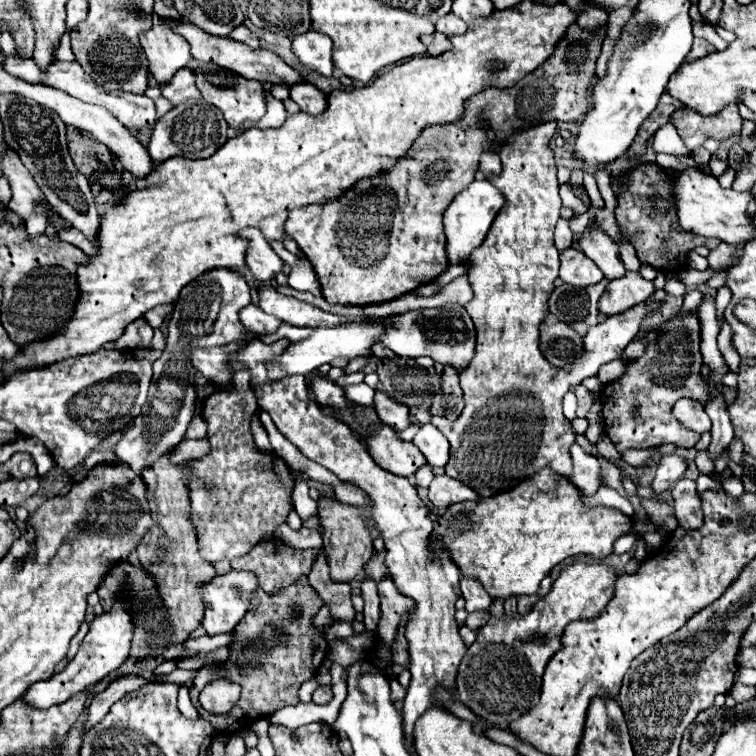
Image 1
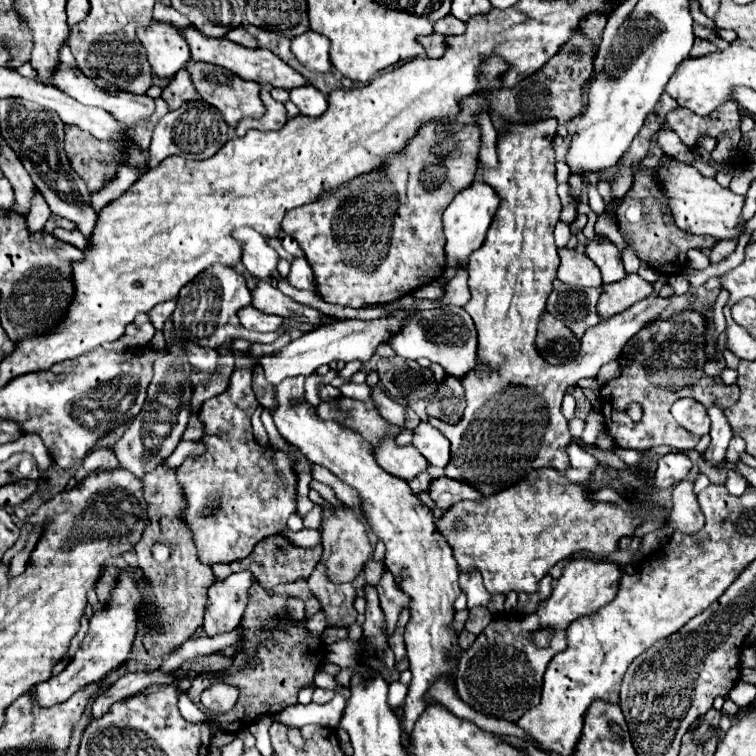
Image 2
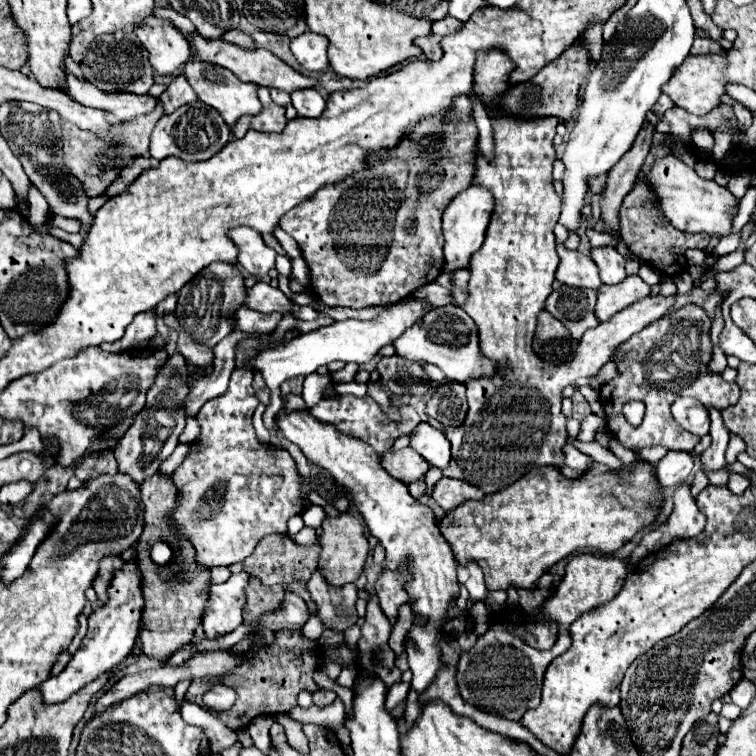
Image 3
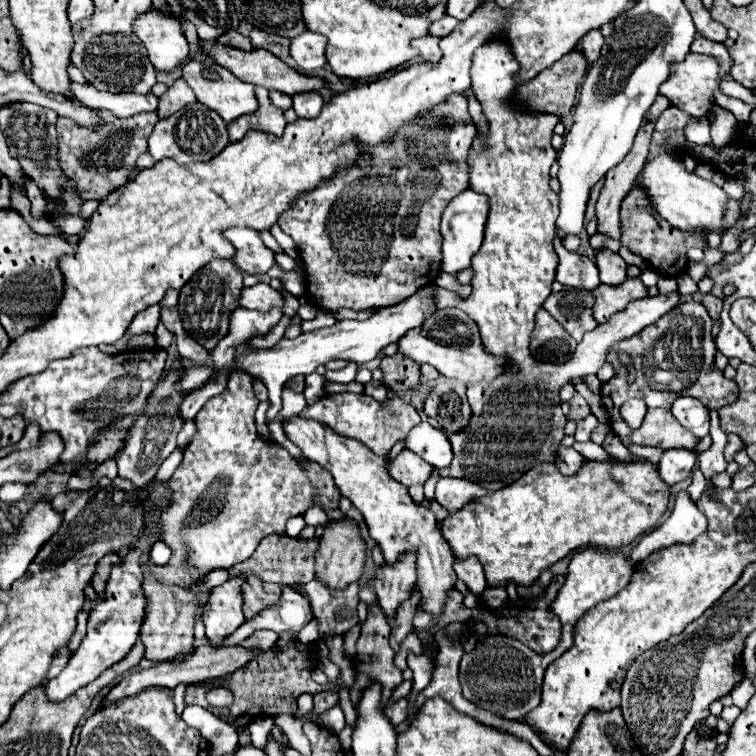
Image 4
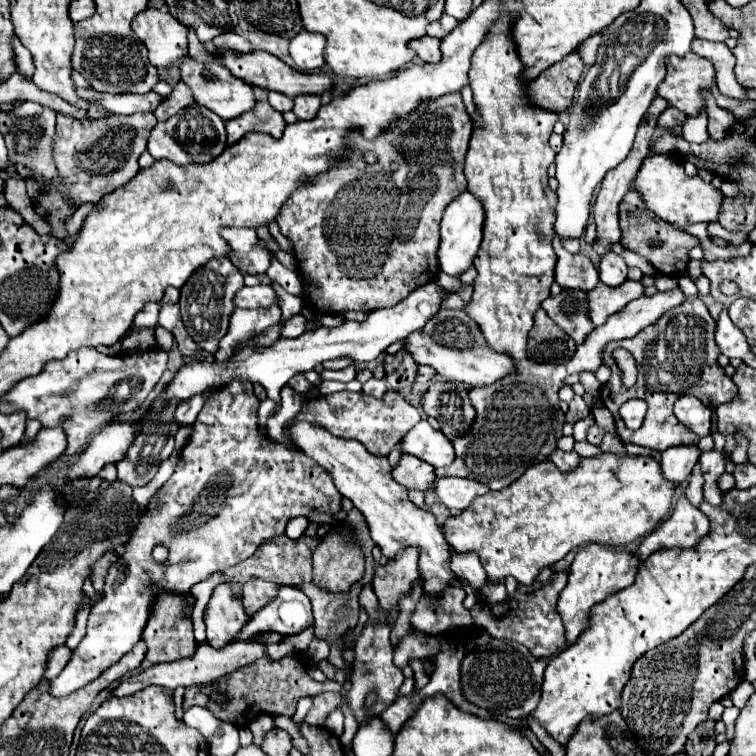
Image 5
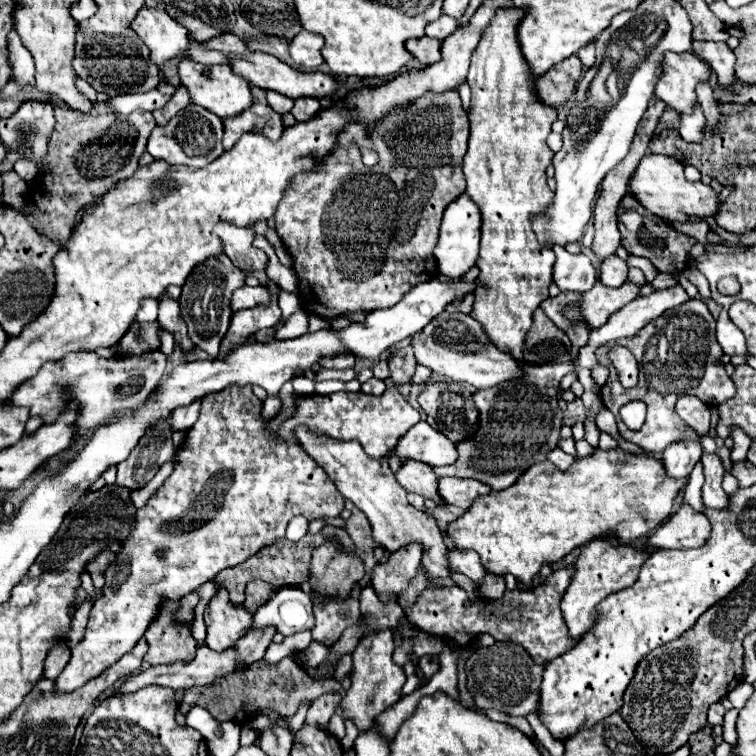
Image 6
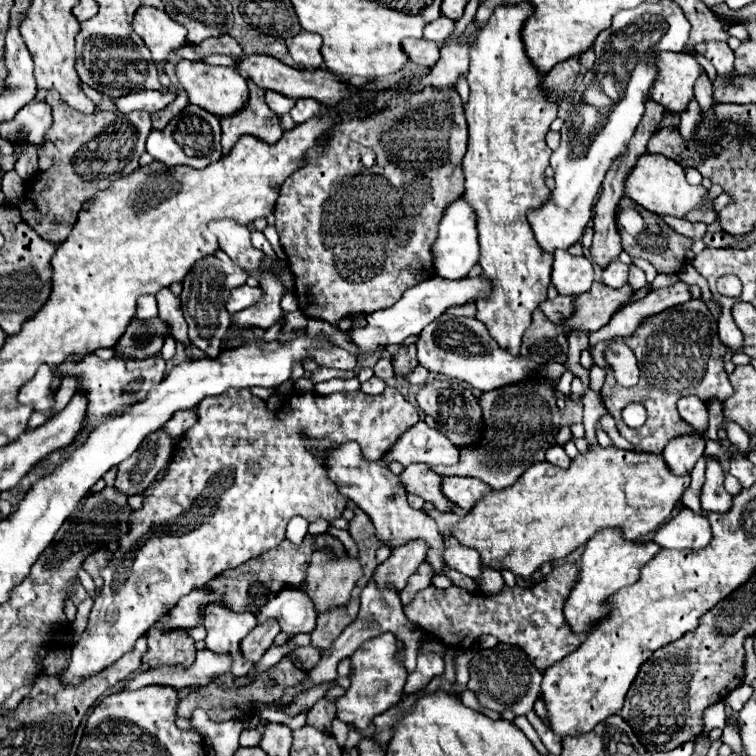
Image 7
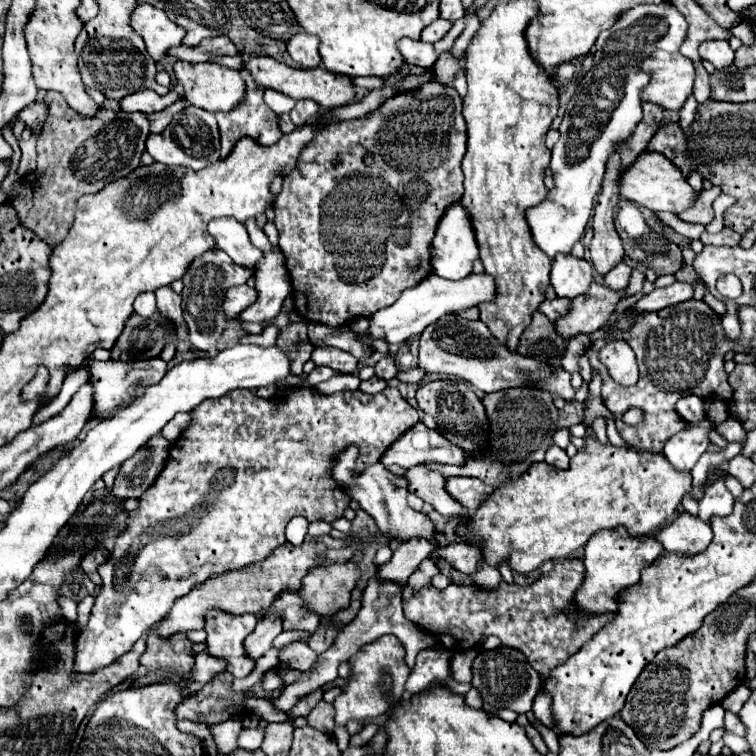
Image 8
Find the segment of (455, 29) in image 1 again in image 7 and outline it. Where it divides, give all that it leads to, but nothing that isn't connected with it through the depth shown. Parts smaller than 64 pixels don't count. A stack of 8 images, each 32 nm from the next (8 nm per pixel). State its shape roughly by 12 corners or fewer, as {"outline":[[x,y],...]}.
{"outline":[[440,16],[424,28],[424,38],[442,42],[452,30],[454,22]]}

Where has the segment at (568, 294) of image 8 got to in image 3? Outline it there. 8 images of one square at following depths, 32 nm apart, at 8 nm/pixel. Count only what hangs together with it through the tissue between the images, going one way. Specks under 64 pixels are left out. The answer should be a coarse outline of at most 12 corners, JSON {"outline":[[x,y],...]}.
{"outline":[[556,244],[556,280],[574,288],[600,288],[594,260]]}

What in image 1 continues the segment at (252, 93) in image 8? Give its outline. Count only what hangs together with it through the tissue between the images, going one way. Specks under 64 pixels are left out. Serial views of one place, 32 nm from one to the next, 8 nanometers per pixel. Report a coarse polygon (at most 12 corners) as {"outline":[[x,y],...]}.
{"outline":[[266,90],[266,114],[258,122],[244,122],[238,132],[248,128],[280,128],[288,112],[280,100]]}

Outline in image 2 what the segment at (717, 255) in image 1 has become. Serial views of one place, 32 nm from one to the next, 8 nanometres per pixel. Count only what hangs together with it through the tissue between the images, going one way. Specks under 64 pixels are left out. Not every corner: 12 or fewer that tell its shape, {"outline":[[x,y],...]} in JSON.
{"outline":[[720,240],[710,258],[724,260],[736,248],[736,240]]}

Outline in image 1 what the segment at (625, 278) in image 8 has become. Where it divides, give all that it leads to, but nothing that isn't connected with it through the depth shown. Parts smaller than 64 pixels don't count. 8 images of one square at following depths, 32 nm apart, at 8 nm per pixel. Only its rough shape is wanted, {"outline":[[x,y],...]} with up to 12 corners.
{"outline":[[596,226],[580,246],[606,280],[624,276],[618,244]]}

